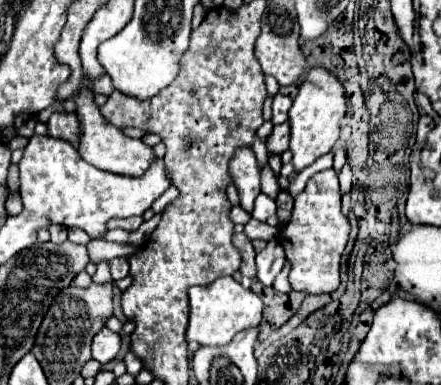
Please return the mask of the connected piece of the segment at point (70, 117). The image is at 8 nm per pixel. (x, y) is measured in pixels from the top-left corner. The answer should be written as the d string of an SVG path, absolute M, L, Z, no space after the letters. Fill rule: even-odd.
M54 112L48 120L48 134L54 138L64 138L72 142L72 146L78 146L78 120L76 114L58 114Z

